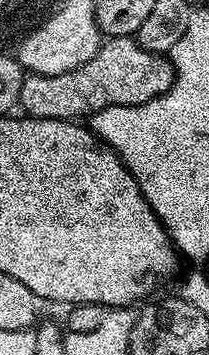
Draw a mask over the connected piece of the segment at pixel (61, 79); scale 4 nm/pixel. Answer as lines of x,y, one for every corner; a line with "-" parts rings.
131,36
108,38
103,41
98,50
98,54
94,54
94,58
90,58
90,62
86,62
82,66
78,66
74,70
66,70
66,74
38,74
33,76
31,74
25,75
22,82
22,90
20,91
19,107
25,108
27,115
34,120
70,120
73,122
79,121
81,118
91,118
98,110
106,110
106,106
138,106
150,102
154,98
158,98
170,90
170,86
176,80
176,71
172,65
171,59
167,55
160,55
158,53
148,53
139,45
138,41

